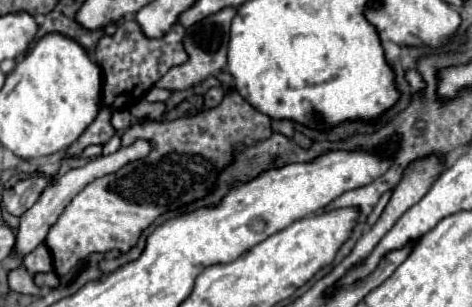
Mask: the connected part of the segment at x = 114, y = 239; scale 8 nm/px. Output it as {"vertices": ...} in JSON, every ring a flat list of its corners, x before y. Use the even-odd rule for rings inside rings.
{"vertices":[[228,88,222,104,208,112,172,122,138,122,130,126,122,134,122,142,144,138,154,144,152,152,144,160,132,162,88,184,62,210,44,240,54,260,54,272,60,276,66,274,78,260,92,252,130,250,154,218,204,198,218,170,230,164,232,148,246,138,266,140,272,134,270,122,270,116,258,112,234,88]]}

